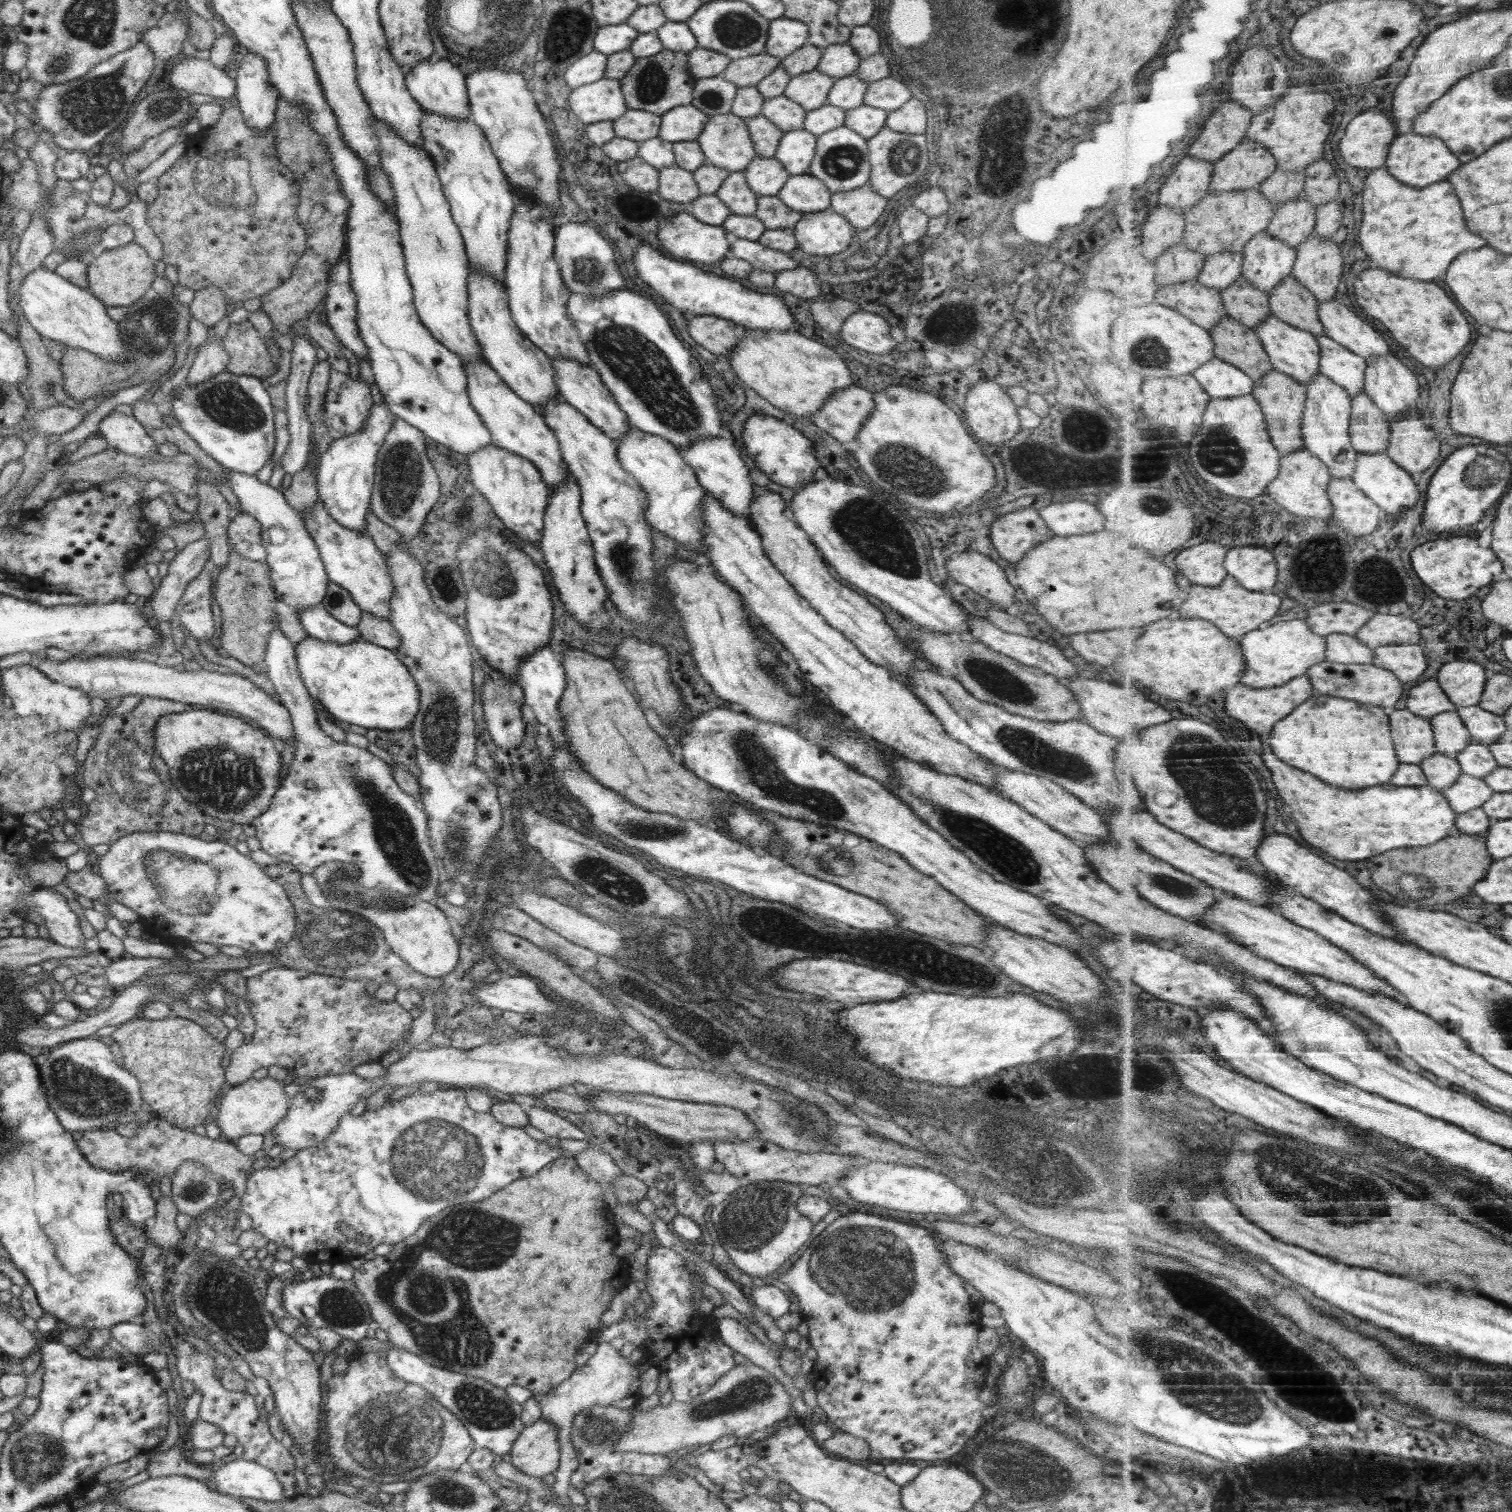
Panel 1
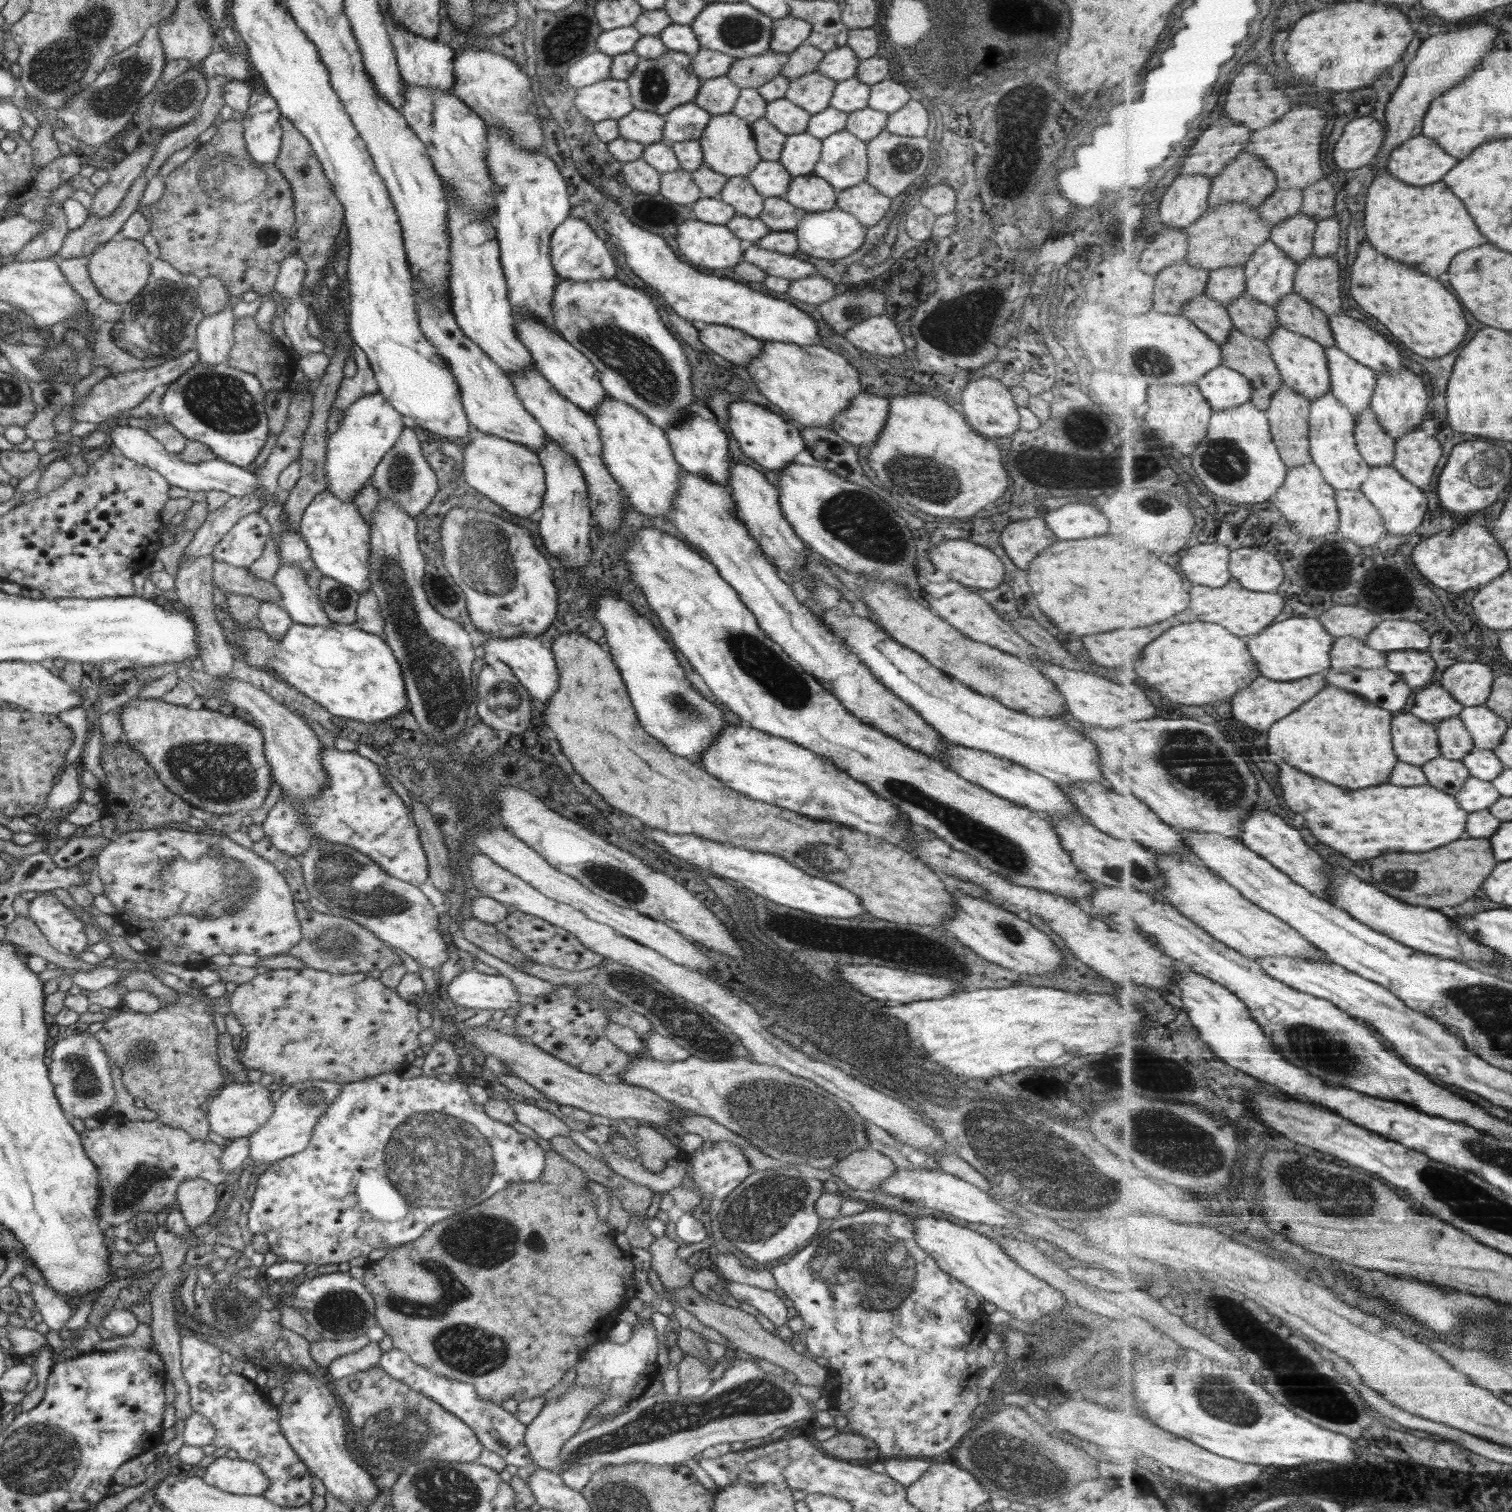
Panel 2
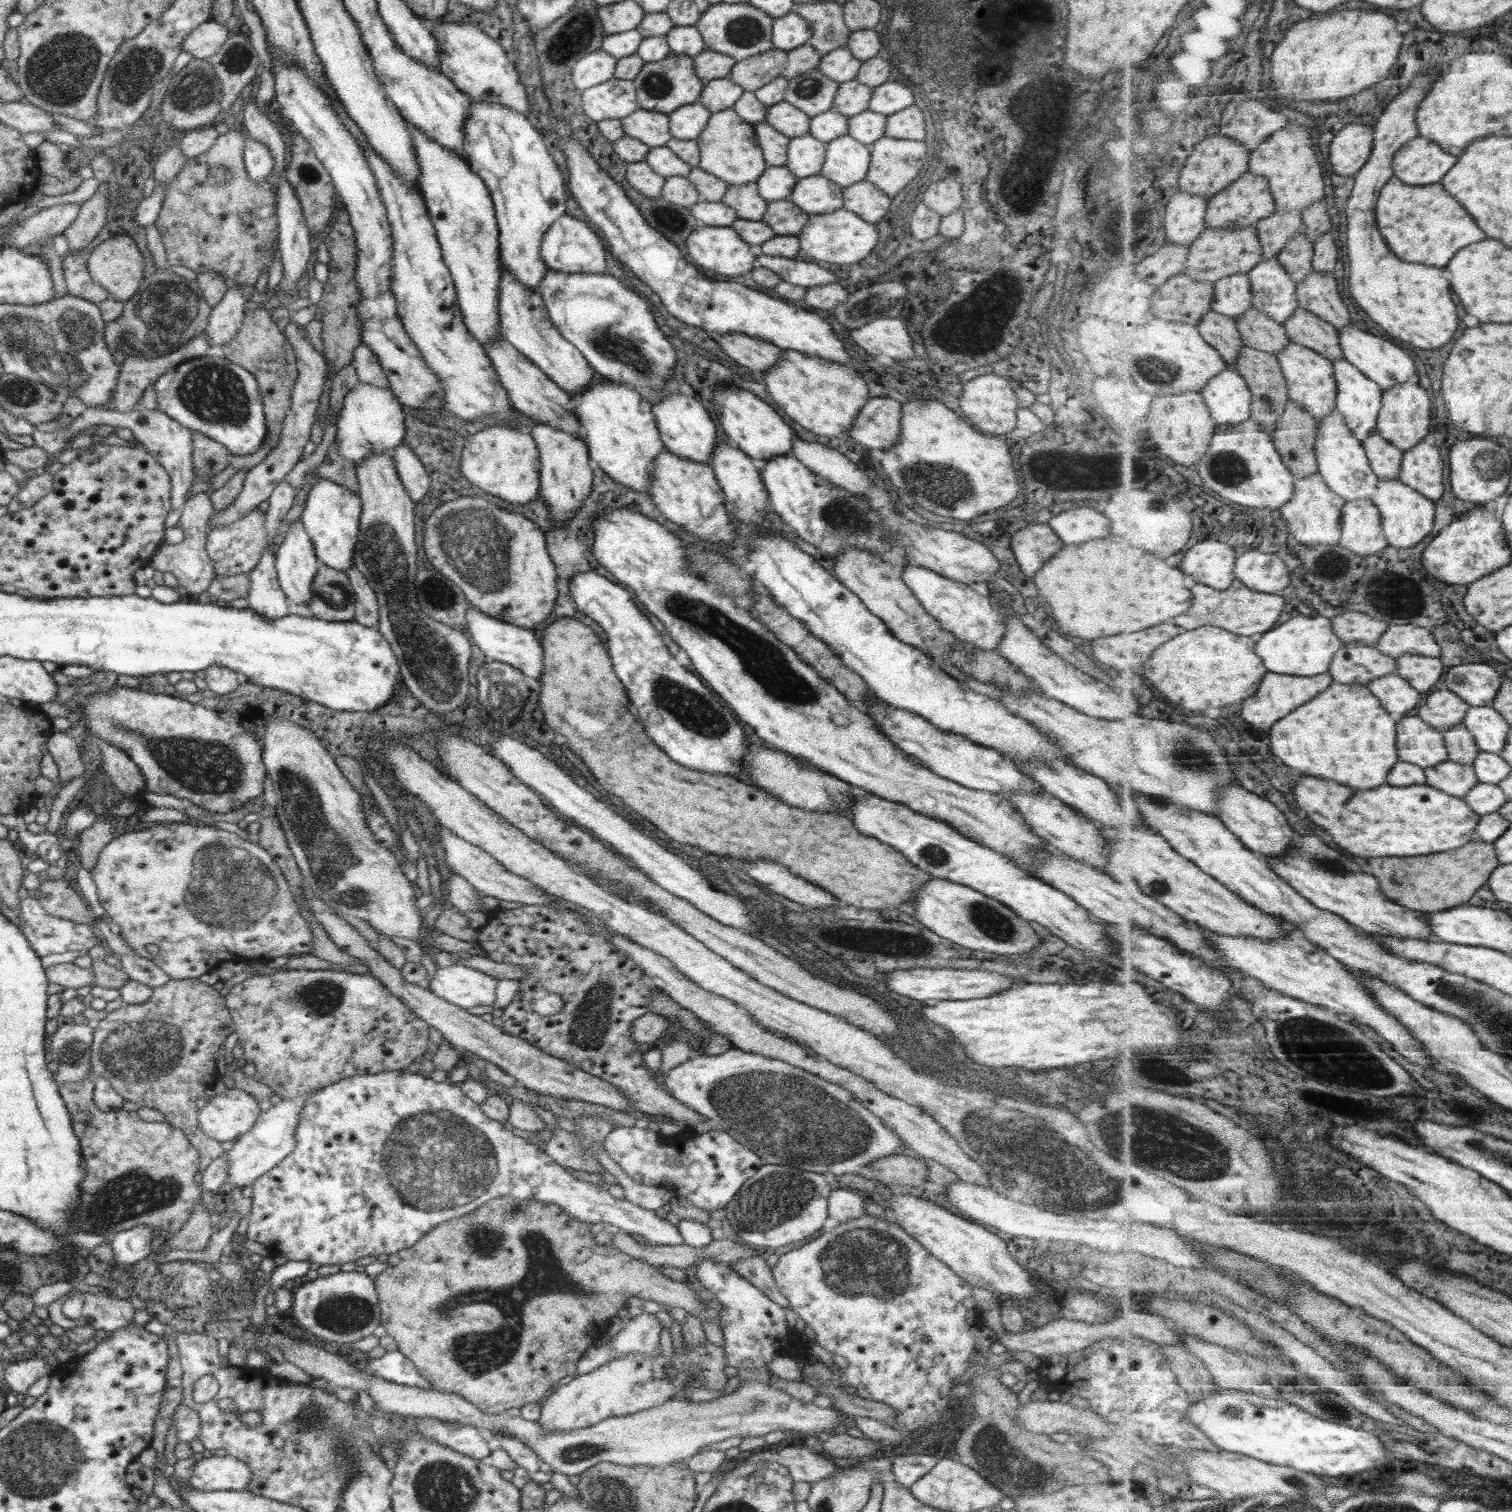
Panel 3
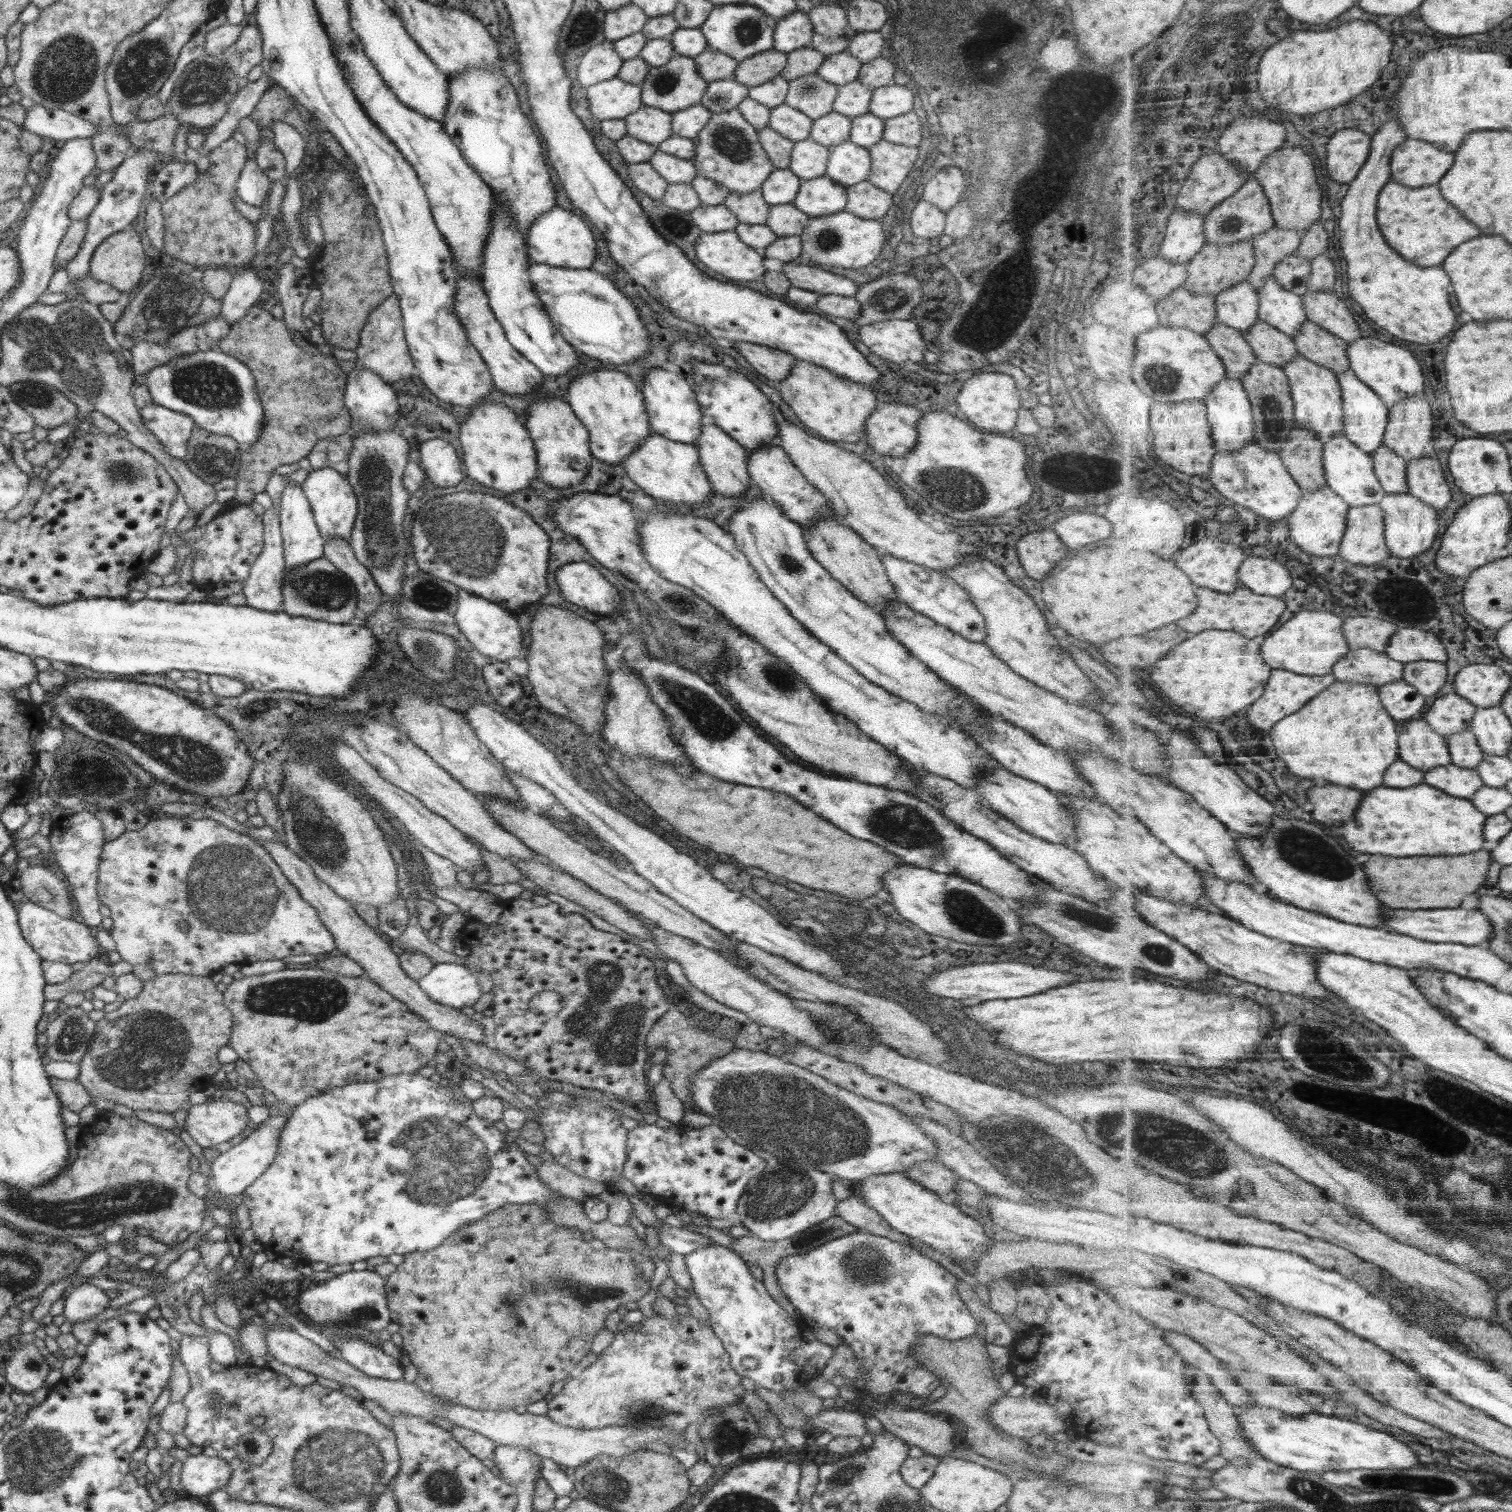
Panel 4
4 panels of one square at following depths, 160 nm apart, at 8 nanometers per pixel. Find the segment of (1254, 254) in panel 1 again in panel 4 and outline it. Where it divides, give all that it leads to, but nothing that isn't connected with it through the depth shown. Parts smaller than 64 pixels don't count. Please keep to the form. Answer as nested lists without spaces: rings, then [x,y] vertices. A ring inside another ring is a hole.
[[[1275,274],[1263,284],[1259,293],[1261,319],[1296,337],[1309,320],[1303,296],[1280,284]]]

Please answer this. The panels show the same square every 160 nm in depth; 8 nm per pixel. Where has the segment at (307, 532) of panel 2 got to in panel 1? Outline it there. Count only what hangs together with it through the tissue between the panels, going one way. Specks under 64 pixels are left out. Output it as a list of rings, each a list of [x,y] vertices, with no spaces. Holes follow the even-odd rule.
[[[320,500],[312,506],[311,512],[304,515],[304,522],[318,548],[329,581],[350,593],[362,613],[388,621],[394,586],[388,576],[384,555],[374,545],[371,536],[364,530],[344,528],[328,514]]]

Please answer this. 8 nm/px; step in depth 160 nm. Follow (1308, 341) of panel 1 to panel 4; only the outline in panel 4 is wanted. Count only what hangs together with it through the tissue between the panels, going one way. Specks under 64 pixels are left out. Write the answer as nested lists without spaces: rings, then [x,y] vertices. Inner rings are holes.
[[[1302,354],[1284,367],[1293,388],[1296,425],[1301,429],[1317,432],[1325,444],[1328,444],[1340,431],[1344,431],[1346,426],[1343,384],[1337,372]]]

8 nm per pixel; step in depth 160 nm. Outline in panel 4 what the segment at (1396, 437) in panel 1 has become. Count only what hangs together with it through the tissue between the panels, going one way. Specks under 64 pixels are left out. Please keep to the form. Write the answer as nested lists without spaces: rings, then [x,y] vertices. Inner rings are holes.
[[[1432,455],[1409,461],[1409,487],[1410,493],[1419,496],[1440,512],[1454,496],[1454,492],[1450,493],[1450,482],[1440,458]]]

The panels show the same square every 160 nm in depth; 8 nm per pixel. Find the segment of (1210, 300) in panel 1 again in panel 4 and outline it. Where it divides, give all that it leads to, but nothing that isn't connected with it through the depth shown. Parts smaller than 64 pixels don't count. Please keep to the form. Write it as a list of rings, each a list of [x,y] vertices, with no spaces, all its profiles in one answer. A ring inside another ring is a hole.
[[[1219,322],[1206,335],[1212,348],[1223,357],[1228,377],[1232,380],[1243,380],[1259,361],[1255,348],[1239,328]]]

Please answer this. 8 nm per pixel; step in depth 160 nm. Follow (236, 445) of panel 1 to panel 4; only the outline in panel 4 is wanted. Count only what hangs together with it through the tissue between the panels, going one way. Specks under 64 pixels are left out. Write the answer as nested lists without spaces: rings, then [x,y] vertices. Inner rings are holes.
[[[196,350],[195,354],[176,356],[166,364],[152,367],[144,378],[154,404],[189,416],[197,426],[208,432],[231,436],[238,444],[254,444],[262,434],[264,409],[252,371],[234,356],[214,350]]]

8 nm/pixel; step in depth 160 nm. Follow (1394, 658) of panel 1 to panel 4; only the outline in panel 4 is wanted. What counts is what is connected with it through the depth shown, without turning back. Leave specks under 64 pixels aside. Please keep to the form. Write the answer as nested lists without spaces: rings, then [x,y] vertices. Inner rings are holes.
[[[1431,660],[1406,663],[1403,679],[1416,685],[1419,692],[1429,698],[1438,694],[1448,684],[1449,666],[1446,663]]]

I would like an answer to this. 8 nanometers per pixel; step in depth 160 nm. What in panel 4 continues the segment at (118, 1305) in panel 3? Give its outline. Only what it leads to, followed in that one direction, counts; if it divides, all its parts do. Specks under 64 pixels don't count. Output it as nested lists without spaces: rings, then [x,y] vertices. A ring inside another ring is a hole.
[[[84,1283],[67,1291],[64,1296],[64,1310],[61,1319],[81,1323],[108,1309],[110,1299],[105,1291],[95,1285]]]

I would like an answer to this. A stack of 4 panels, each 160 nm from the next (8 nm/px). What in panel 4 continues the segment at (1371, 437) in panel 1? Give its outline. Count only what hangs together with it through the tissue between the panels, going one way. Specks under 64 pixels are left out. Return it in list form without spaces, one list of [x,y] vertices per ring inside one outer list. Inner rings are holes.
[[[1388,445],[1375,452],[1375,469],[1388,494],[1410,493],[1409,460]]]

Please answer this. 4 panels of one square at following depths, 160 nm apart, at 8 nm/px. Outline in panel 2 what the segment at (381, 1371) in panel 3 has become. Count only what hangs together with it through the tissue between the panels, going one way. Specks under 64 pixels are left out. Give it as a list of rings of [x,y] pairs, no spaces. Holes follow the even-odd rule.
[[[397,1348],[384,1351],[381,1354],[379,1365],[394,1380],[407,1384],[410,1388],[417,1390],[436,1401],[444,1410],[448,1410],[460,1420],[463,1420],[476,1435],[484,1449],[499,1454],[507,1464],[522,1466],[529,1472],[539,1469],[529,1456],[528,1447],[524,1442],[527,1425],[522,1424],[515,1413],[509,1412],[502,1407],[501,1403],[487,1401],[478,1396],[472,1384],[466,1384],[459,1380],[438,1376],[435,1372],[416,1364],[405,1352]]]

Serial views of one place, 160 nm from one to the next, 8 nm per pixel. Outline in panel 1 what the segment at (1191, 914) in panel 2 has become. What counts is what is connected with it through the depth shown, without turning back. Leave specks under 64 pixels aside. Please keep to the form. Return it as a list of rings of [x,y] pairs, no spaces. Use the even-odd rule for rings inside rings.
[[[1217,889],[1217,897],[1219,902],[1211,908],[1205,918],[1195,922],[1216,929],[1218,932],[1226,933],[1232,937],[1232,940],[1252,949],[1257,955],[1275,960],[1284,966],[1303,970],[1304,972],[1321,974],[1338,982],[1353,984],[1366,992],[1377,992],[1390,998],[1407,1001],[1402,997],[1399,988],[1383,979],[1371,966],[1359,961],[1345,948],[1342,948],[1339,944],[1334,944],[1328,937],[1316,932],[1316,929],[1296,924],[1296,921],[1290,920],[1282,913],[1277,913],[1266,906],[1256,905],[1234,892]]]

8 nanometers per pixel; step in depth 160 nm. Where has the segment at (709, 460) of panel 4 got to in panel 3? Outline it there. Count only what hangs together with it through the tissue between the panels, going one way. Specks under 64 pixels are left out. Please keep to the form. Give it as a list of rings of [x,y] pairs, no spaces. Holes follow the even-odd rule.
[[[720,436],[711,454],[710,466],[725,494],[724,506],[730,516],[744,524],[760,524],[769,508],[769,496],[760,471],[754,467],[752,459],[741,450],[728,444],[726,439]]]

